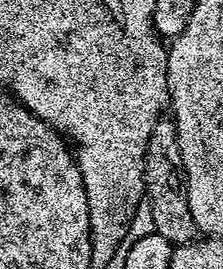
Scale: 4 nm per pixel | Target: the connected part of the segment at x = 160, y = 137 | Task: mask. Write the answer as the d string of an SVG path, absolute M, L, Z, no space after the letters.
M160 120L151 133L147 146L147 168L145 171L145 194L151 198L153 215L156 220L155 233L165 236L175 246L195 241L200 233L198 224L193 220L187 199L187 183L181 169L183 158L179 154L179 136L174 121Z

